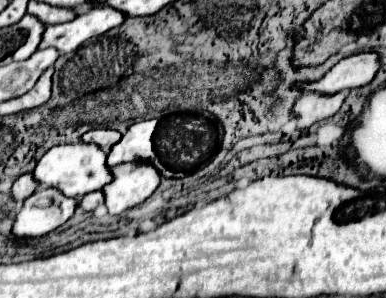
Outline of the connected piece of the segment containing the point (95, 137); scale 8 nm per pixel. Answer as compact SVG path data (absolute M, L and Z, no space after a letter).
M92 129L92 131L86 131L84 135L82 135L82 141L84 143L94 143L94 145L98 145L100 149L104 149L104 151L108 151L114 143L118 143L120 141L120 133L118 131L112 131L112 129Z

